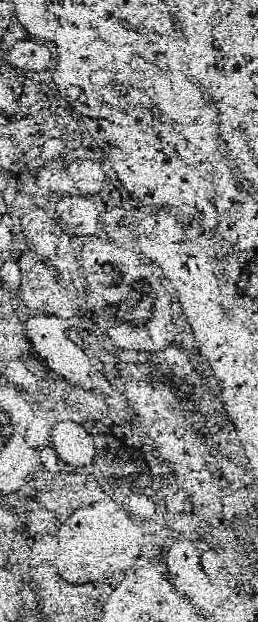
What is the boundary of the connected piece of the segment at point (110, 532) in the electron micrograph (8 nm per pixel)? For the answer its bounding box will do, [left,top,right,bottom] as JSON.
[53,500,145,592]

